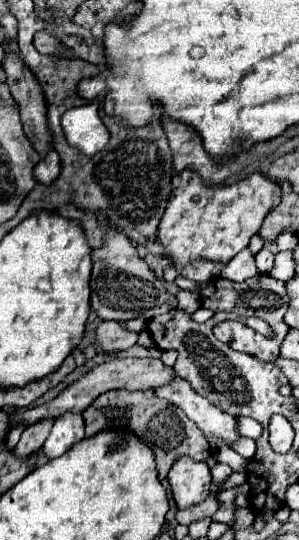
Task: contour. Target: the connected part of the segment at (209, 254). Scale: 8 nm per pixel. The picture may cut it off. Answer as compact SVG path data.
M190 171L182 173L182 181L180 187L174 191L174 197L168 201L166 211L162 215L162 221L158 225L158 241L164 247L162 257L170 259L172 265L176 269L182 269L198 259L206 259L206 261L216 261L226 265L238 251L242 251L244 247L248 247L252 235L256 235L266 219L266 215L280 203L280 187L278 183L272 183L268 179L264 179L260 173L254 173L252 177L232 185L232 187L220 187L220 189L212 189L206 187L198 175L190 175Z

